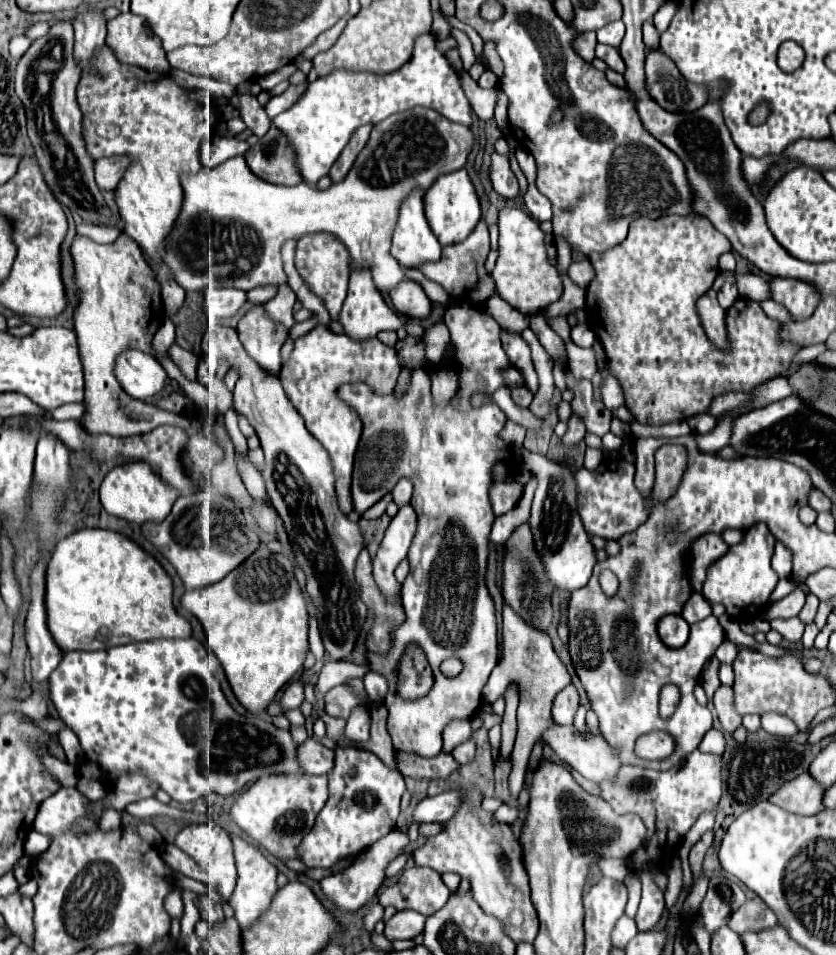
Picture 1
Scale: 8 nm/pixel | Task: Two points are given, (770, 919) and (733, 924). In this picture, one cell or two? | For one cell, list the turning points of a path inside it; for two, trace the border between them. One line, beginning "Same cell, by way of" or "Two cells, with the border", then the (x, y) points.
Same cell, by way of (751, 922)

